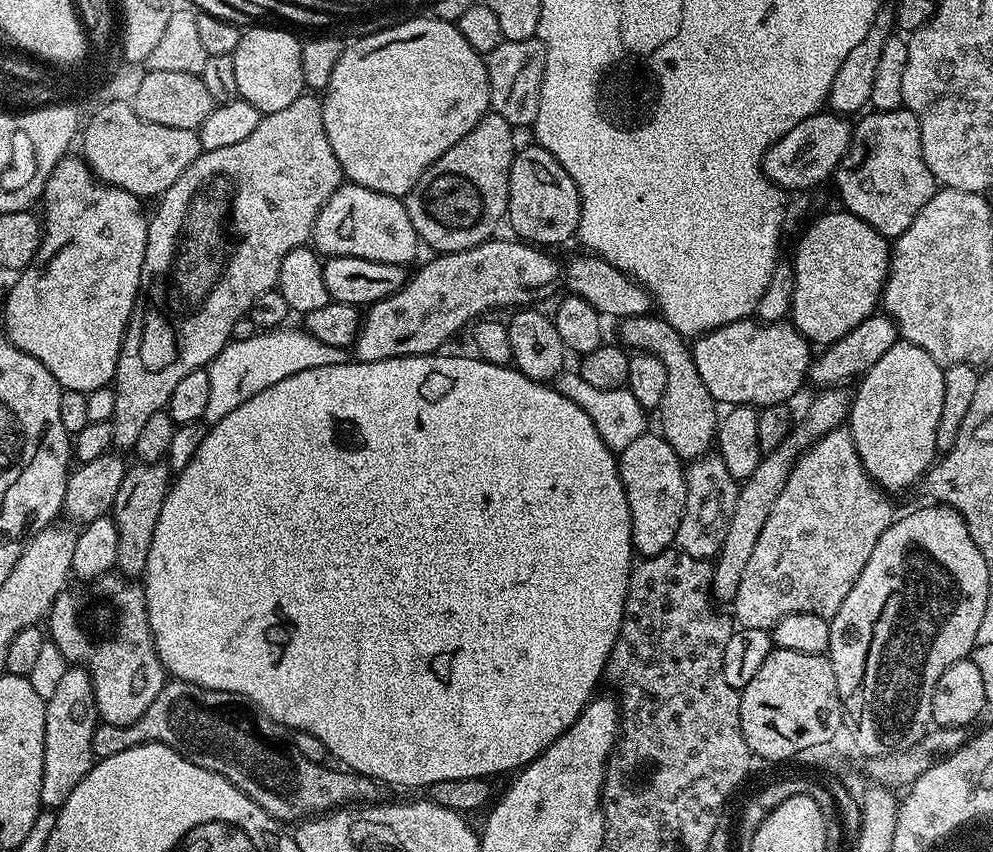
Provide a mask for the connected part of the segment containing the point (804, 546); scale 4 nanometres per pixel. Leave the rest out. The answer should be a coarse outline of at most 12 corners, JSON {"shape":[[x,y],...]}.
{"shape":[[841,426],[801,454],[730,605],[838,614],[892,524]]}

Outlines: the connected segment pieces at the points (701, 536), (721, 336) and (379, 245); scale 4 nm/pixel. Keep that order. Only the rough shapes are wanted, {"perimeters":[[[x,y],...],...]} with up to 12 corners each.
{"perimeters":[[[719,454],[684,469],[675,547],[711,561],[726,538],[738,481]],[[735,320],[695,337],[724,406],[788,404],[814,359],[792,323]],[[341,183],[311,243],[405,266],[422,249],[401,197]]]}

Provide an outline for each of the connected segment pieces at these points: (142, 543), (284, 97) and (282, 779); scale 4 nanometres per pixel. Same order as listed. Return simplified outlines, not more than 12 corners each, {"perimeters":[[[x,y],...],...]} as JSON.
{"perimeters":[[[133,463],[114,497],[119,575],[143,577],[170,487],[167,463]],[[241,31],[232,51],[239,99],[261,114],[305,95],[302,40]],[[169,679],[105,760],[165,744],[281,822],[377,799],[302,758],[242,694]]]}

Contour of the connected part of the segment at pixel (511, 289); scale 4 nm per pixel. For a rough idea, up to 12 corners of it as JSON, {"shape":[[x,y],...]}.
{"shape":[[519,238],[433,255],[363,313],[357,361],[431,356],[562,268]]}

